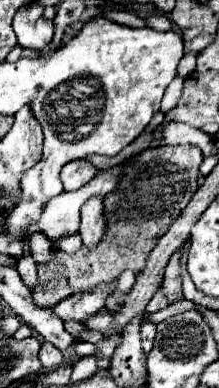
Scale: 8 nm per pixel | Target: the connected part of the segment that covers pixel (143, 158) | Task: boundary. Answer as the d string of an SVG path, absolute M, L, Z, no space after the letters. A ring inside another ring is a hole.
M189 144L147 148L137 154L137 158L131 158L131 162L125 164L125 178L119 188L105 198L105 216L109 220L105 238L93 250L81 248L75 254L55 250L51 262L39 266L39 280L45 282L33 290L35 304L41 308L53 308L63 298L91 290L109 278L117 278L127 268L139 272L159 236L169 230L171 222L175 222L183 206L191 200L191 194L195 194L201 162L203 152Z

